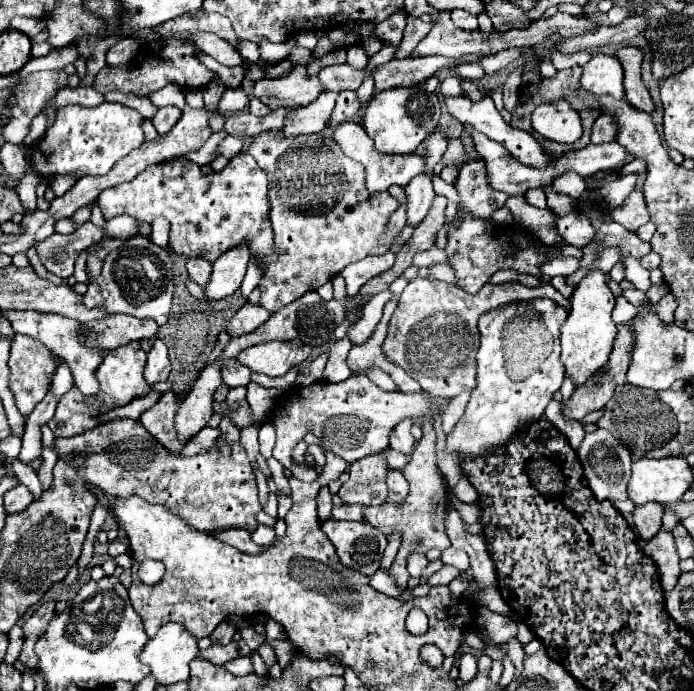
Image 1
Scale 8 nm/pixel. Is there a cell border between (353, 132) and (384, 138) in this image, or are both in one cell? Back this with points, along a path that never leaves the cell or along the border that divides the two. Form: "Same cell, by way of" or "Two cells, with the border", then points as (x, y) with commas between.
Two cells, with the border (362, 124), (365, 128), (365, 131), (367, 132), (367, 135), (369, 135), (369, 137), (373, 139), (376, 148), (381, 153), (409, 154), (418, 152)

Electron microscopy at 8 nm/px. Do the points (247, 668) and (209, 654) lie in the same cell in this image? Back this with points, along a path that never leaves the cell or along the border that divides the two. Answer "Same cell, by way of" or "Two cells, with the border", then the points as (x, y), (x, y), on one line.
Two cells, with the border (225, 666), (229, 661), (237, 659), (237, 657), (244, 657), (250, 655)

